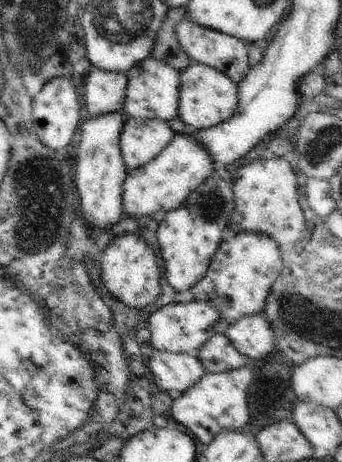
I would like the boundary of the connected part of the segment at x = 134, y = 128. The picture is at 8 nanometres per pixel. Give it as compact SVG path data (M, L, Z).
M130 118L121 130L119 148L127 172L155 160L174 140L176 133L161 120Z

